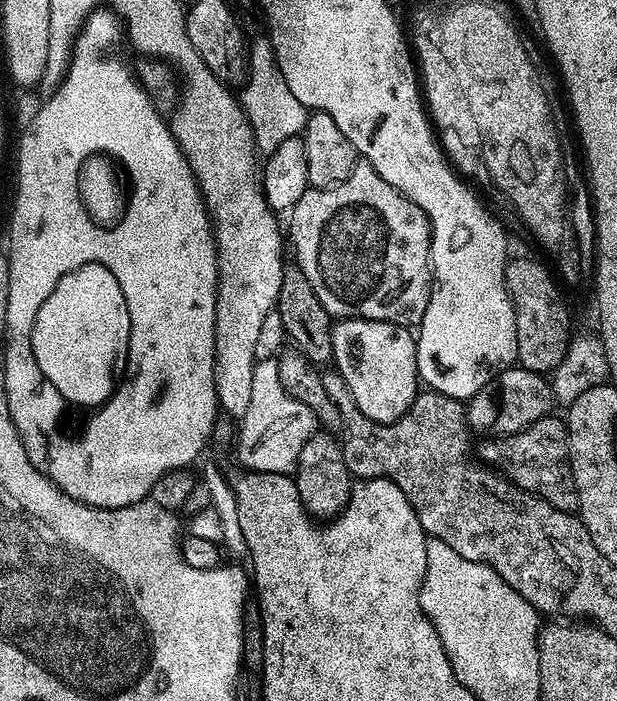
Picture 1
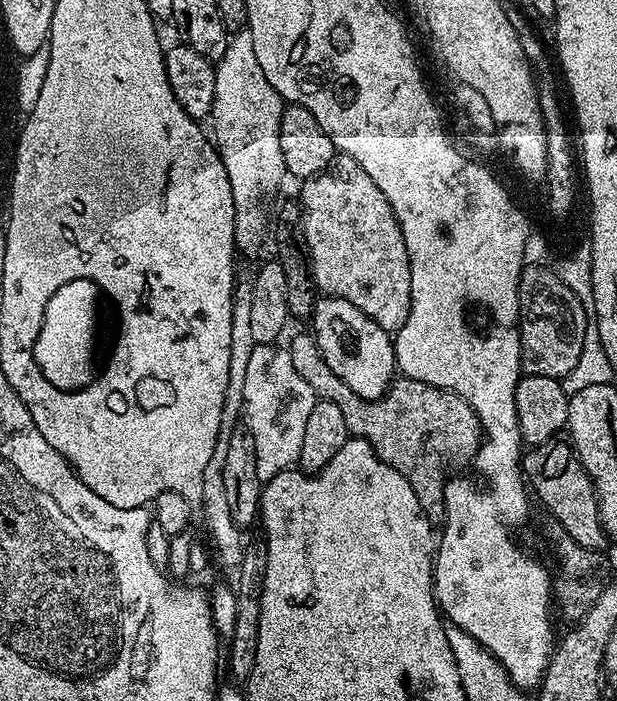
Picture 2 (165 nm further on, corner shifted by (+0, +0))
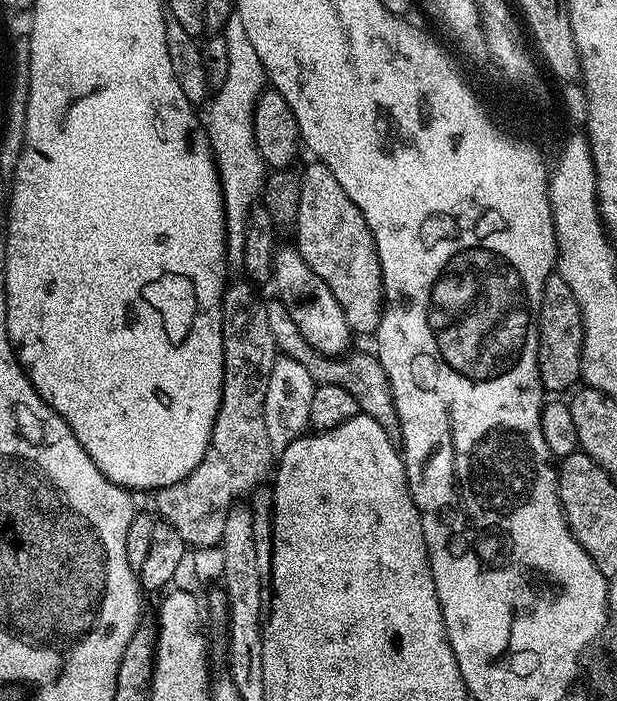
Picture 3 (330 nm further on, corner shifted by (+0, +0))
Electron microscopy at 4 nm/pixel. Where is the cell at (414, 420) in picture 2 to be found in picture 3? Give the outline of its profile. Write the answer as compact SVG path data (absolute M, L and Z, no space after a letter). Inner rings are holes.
M279 298L269 299L266 304L266 318L270 322L270 334L274 334L274 342L281 353L289 356L293 365L302 367L310 373L316 384L342 386L354 394L363 415L374 418L388 431L389 434L397 431L396 408L392 405L392 391L390 382L386 378L386 370L382 370L382 362L371 351L356 352L343 356L323 356L306 338L302 338L302 330L298 330L294 318L290 318L290 310L282 306Z

